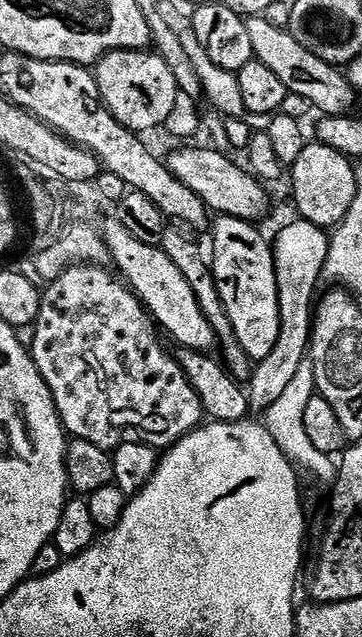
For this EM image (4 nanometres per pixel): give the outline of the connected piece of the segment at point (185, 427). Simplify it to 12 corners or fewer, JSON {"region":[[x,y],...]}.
{"region":[[97,265],[42,290],[31,358],[64,430],[166,451],[202,401]]}

